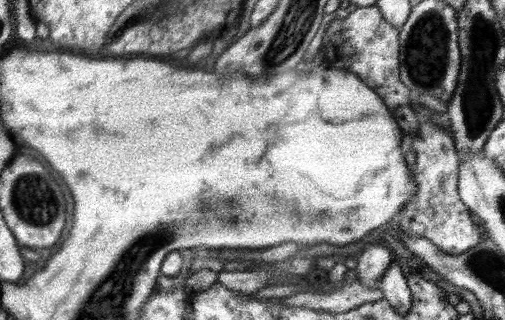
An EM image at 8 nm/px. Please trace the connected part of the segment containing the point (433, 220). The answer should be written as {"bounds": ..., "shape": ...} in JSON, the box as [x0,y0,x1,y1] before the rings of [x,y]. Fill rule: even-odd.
{"bounds":[395,122,482,256],"shape":[[[430,122],[423,123],[422,128],[411,145],[416,154],[411,173],[417,193],[403,206],[395,226],[404,237],[428,240],[446,254],[458,256],[481,241],[482,225],[472,220],[472,213],[460,198],[457,187],[460,158],[453,138]]]}

